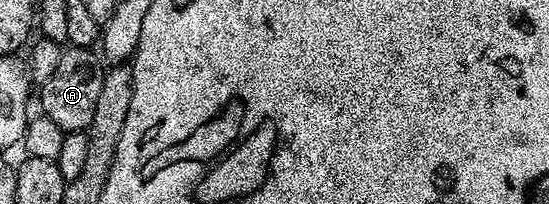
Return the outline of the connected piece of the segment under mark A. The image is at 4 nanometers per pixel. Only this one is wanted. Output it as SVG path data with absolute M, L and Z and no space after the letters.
M74 46L61 50L58 66L54 68L50 81L46 81L39 88L39 110L48 115L50 121L54 121L54 125L58 125L66 133L87 132L90 121L94 117L94 109L98 105L98 96L102 94L105 70L105 64L95 50Z

